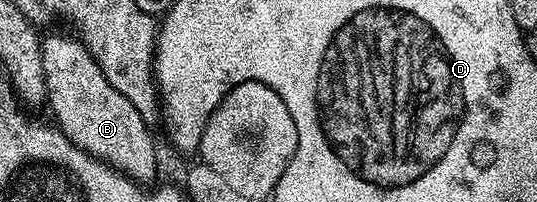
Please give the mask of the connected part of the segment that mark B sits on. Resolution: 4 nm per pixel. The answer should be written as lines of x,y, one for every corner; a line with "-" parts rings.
53,34
46,37
41,44
43,52
43,72
45,73
45,93
47,106
53,109
55,125
83,152
87,152
92,158
98,158
101,162
112,166
121,174
126,174
130,180
138,184
149,184
157,174
157,146
153,143
154,131
139,116
139,111
123,92
115,92
111,88
111,80
103,76
103,68
91,56
91,52
81,42
80,38
69,34

